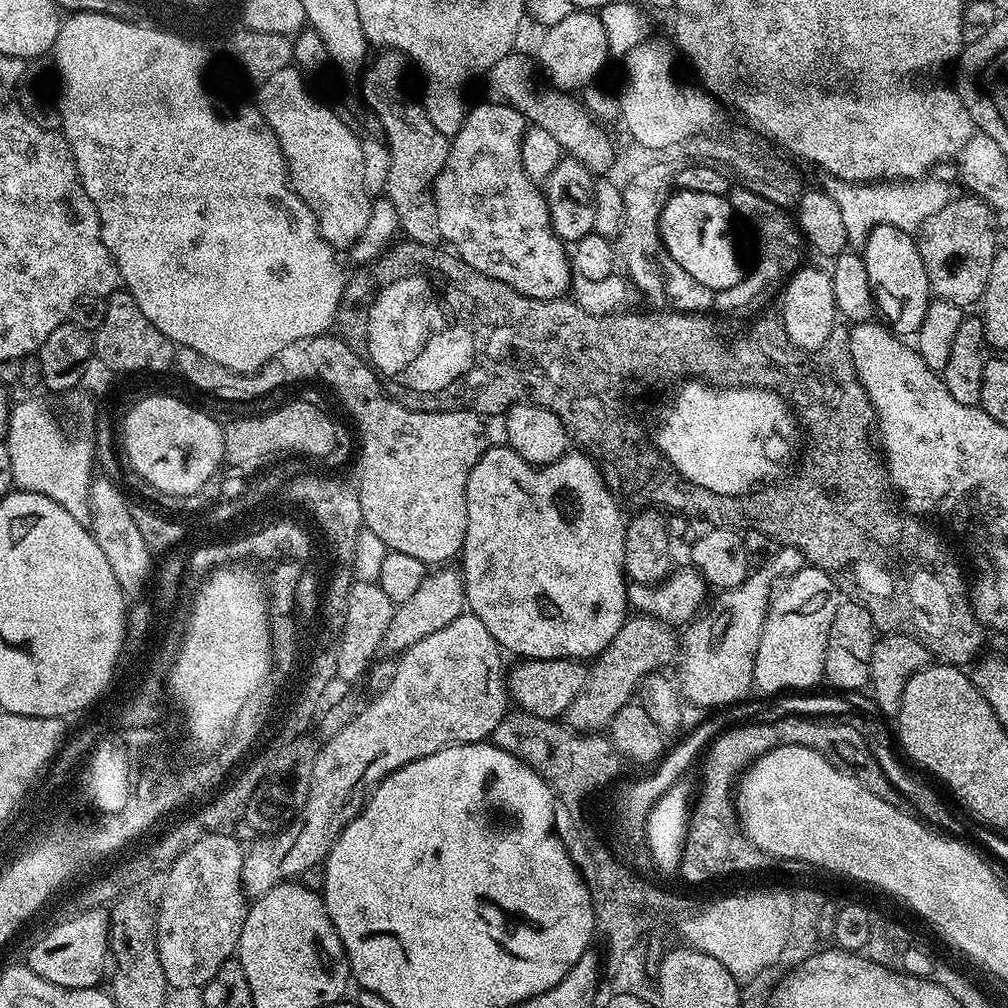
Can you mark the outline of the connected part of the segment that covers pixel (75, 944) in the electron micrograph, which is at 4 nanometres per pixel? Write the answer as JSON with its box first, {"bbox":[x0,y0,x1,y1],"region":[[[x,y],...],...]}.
{"bbox":[26,908,110,988],"region":[[[91,908],[88,912],[76,912],[69,920],[56,924],[41,940],[32,944],[28,952],[26,967],[34,970],[40,978],[46,978],[46,982],[54,982],[58,986],[67,988],[94,988],[101,982],[100,975],[105,975],[106,965],[110,960],[110,949],[108,946],[108,917],[109,913],[104,908]]]}

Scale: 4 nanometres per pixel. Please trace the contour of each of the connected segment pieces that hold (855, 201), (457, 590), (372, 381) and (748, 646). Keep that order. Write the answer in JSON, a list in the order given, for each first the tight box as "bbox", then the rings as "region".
[{"bbox":[822,175,954,245],"region":[[[825,175],[823,177],[822,191],[830,194],[834,202],[838,202],[838,211],[842,214],[842,223],[846,226],[846,238],[849,245],[863,245],[864,239],[874,230],[874,226],[889,224],[898,226],[898,230],[915,233],[920,224],[930,216],[942,210],[954,198],[954,191],[944,180],[928,180],[932,178],[917,178],[914,180],[890,180],[887,182],[869,182],[866,184],[852,184],[848,180],[840,180],[836,176]]]},{"bbox":[381,568,466,655],"region":[[[438,568],[427,573],[417,591],[406,602],[395,607],[390,625],[384,628],[381,651],[385,655],[399,655],[428,634],[442,630],[454,618],[463,615],[466,608],[463,577],[457,569],[450,569]]]},{"bbox":[307,334,486,566],"region":[[[325,334],[322,336],[313,336],[307,341],[308,348],[308,364],[317,372],[317,377],[320,380],[331,381],[336,389],[339,389],[344,400],[348,401],[348,406],[355,413],[356,420],[361,424],[363,431],[364,443],[364,464],[363,469],[355,477],[354,489],[360,497],[361,518],[363,527],[374,534],[378,535],[388,550],[397,552],[398,554],[410,554],[413,558],[418,558],[418,562],[422,562],[425,566],[444,566],[461,555],[464,550],[464,539],[466,538],[466,482],[470,478],[470,470],[474,470],[474,466],[478,462],[478,458],[482,458],[486,447],[486,433],[484,431],[484,420],[477,416],[474,412],[467,410],[453,410],[451,412],[415,412],[406,406],[398,403],[394,397],[385,392],[380,384],[380,379],[377,378],[370,365],[365,362],[353,348],[346,343],[344,337],[339,334]]]},{"bbox":[678,546,804,708],"region":[[[789,546],[773,551],[759,565],[757,572],[756,569],[749,571],[741,584],[717,591],[716,605],[713,608],[705,607],[683,629],[684,636],[682,632],[678,644],[678,688],[687,703],[689,700],[700,708],[720,708],[723,704],[732,704],[742,699],[748,691],[753,691],[754,662],[769,603],[784,581],[804,567],[804,554],[797,548]]]}]

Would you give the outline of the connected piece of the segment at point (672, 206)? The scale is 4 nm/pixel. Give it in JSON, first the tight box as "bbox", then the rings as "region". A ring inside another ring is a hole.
{"bbox":[659,190,742,293],"region":[[[685,190],[673,191],[664,202],[660,212],[660,219],[662,227],[659,229],[659,240],[663,251],[678,266],[682,266],[682,269],[686,270],[686,274],[690,274],[695,281],[718,293],[730,286],[734,286],[740,280],[742,277],[740,260],[736,257],[736,248],[732,245],[731,238],[728,237],[728,231],[732,228],[732,220],[734,221],[734,213],[724,196]]]}

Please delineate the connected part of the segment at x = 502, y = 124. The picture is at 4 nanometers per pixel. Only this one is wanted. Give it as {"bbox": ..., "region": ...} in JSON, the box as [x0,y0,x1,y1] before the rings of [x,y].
{"bbox":[432,103,570,300],"region":[[[485,103],[478,105],[477,108],[469,107],[467,109],[462,126],[457,130],[455,136],[451,137],[446,166],[441,170],[436,183],[432,186],[432,197],[436,203],[436,213],[438,214],[440,240],[461,260],[474,266],[474,270],[478,270],[490,278],[498,278],[498,282],[506,282],[506,286],[510,286],[518,294],[526,294],[530,298],[538,298],[539,300],[555,300],[563,297],[570,288],[570,256],[566,251],[565,241],[560,240],[552,229],[552,219],[548,214],[548,207],[544,202],[543,193],[538,187],[537,181],[530,179],[522,166],[520,141],[526,129],[524,115],[511,108],[509,104]]]}

